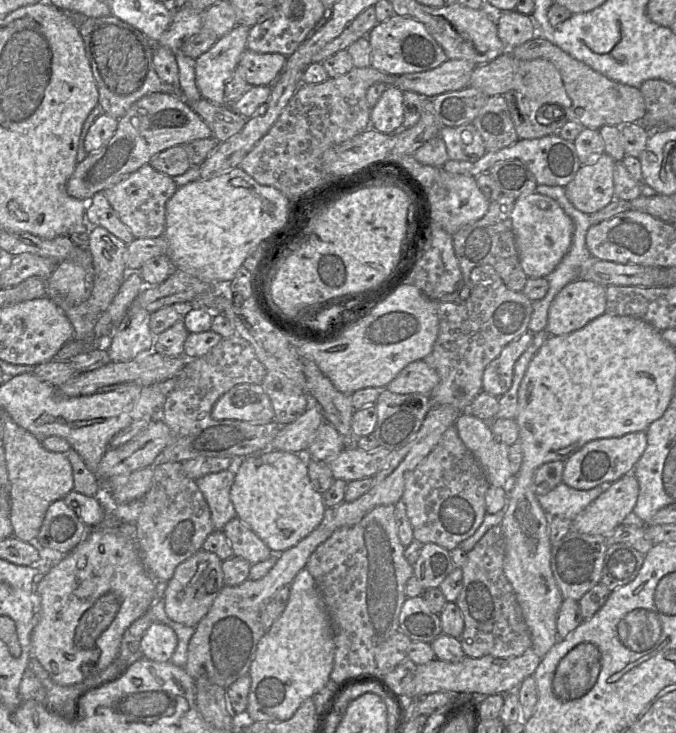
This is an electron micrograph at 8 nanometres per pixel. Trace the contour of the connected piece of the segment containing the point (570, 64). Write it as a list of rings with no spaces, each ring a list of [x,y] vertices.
[[[538,35],[508,51],[517,59],[544,58],[556,66],[571,100],[571,107],[565,113],[564,109],[560,108],[560,119],[557,122],[561,121],[562,112],[564,119],[568,121],[578,122],[584,128],[600,129],[604,125],[621,127],[625,124],[639,122],[645,114],[645,101],[640,88],[609,79]]]

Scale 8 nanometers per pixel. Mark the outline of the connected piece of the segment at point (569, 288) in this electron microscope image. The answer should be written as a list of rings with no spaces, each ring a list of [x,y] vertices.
[[[578,279],[562,288],[551,302],[546,330],[550,337],[569,334],[604,313],[605,287],[593,281]]]

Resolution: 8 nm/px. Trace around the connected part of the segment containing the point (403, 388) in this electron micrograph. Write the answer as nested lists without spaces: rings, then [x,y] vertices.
[[[417,360],[407,365],[386,389],[396,394],[418,393],[429,397],[439,381],[440,377],[433,368],[423,360]]]

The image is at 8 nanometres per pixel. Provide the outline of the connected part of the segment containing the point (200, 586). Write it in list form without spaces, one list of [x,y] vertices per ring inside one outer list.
[[[201,549],[176,567],[163,595],[165,613],[171,620],[192,627],[200,622],[224,586],[221,564],[216,554]]]

